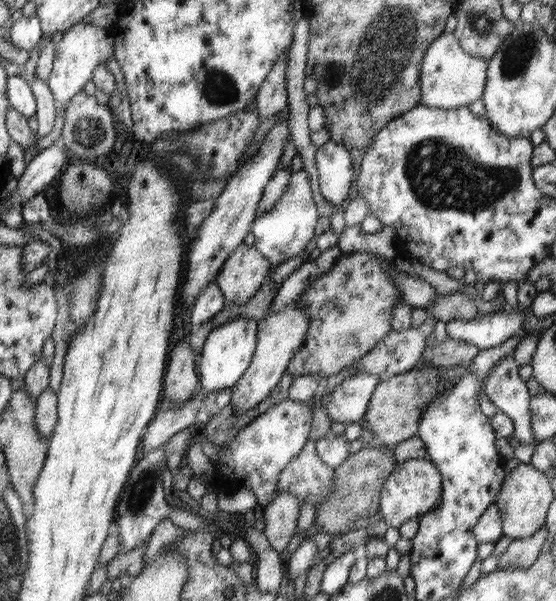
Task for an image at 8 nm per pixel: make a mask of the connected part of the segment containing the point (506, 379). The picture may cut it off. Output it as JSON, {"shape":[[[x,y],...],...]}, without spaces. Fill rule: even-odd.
{"shape":[[[506,354],[496,362],[494,369],[484,382],[484,393],[502,412],[514,422],[514,435],[519,445],[537,444],[530,421],[530,391],[526,382],[518,374],[521,365],[514,360],[513,354]]]}

